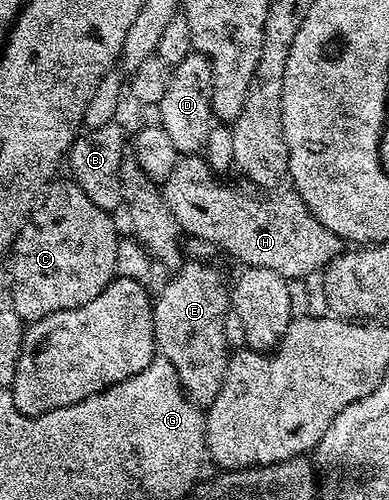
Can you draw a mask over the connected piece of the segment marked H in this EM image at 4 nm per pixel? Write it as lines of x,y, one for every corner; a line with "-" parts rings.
201,154
197,155
184,155
176,161
176,169
172,171
171,176
167,177
160,186
162,188
162,196
164,201
168,201
168,209
172,209
172,214
176,216
176,221
180,225
180,229
187,236
190,235
194,241
198,243
213,243
216,245
219,252
227,251
234,259
239,259
239,264
247,267
259,267
260,269
276,269
285,279
297,281
297,279
306,279
309,275
317,276
319,272
325,269
326,266
332,262
338,255
341,255
344,250
343,240
338,238
336,233
332,233
332,229
328,229
315,217
312,209
299,197
297,191
287,189
283,195
274,195
271,199
253,199
250,195
245,195
242,191
237,191
234,187
229,187
225,183
221,174
215,173
212,168
206,164
205,158

